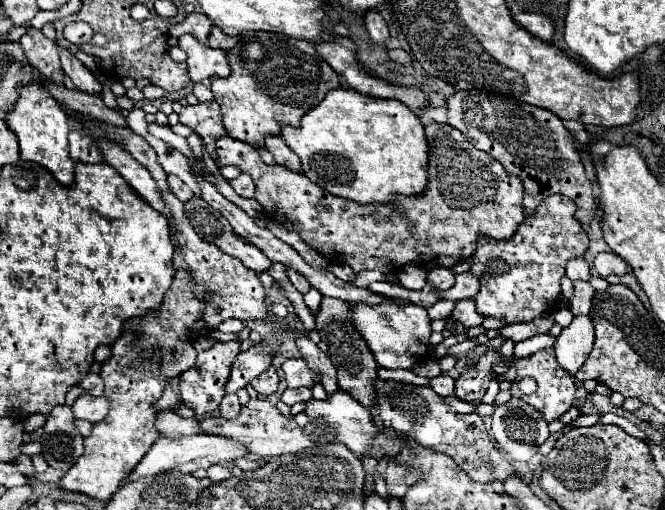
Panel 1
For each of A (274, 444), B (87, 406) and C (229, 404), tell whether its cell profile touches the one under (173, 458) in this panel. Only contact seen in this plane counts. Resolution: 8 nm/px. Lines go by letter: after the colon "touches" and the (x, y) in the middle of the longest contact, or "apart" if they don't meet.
A: touches (230, 438)
B: apart
C: apart

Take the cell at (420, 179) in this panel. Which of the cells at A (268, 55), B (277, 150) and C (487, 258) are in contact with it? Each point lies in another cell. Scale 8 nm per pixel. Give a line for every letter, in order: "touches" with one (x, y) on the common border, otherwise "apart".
A: touches (307, 112)
B: touches (292, 151)
C: apart

